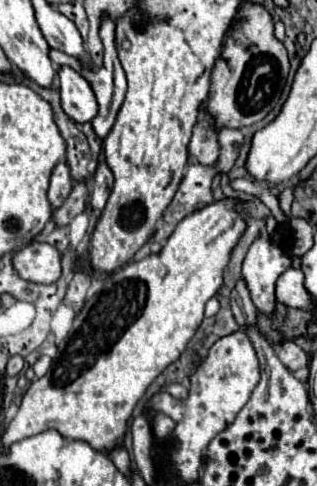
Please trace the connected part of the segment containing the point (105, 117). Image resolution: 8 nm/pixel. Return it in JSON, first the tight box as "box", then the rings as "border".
{"box":[48,18,126,138],"border":[[[104,18],[104,20],[102,20],[100,38],[102,38],[102,44],[104,44],[104,64],[102,64],[102,68],[98,68],[98,70],[86,70],[76,58],[66,56],[66,54],[60,52],[60,50],[50,50],[48,54],[50,54],[50,60],[52,60],[54,64],[58,64],[58,66],[70,66],[70,68],[78,70],[78,72],[86,78],[86,82],[92,86],[94,96],[96,96],[96,100],[98,100],[98,114],[94,116],[92,126],[94,126],[96,134],[98,134],[100,138],[104,138],[104,136],[110,132],[110,126],[114,124],[114,118],[116,118],[116,114],[118,114],[118,106],[122,106],[122,100],[124,100],[124,94],[126,94],[126,74],[122,74],[122,66],[120,66],[120,62],[118,62],[118,54],[116,54],[116,46],[114,46],[114,20],[112,20],[112,18]]]}

